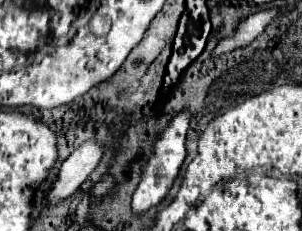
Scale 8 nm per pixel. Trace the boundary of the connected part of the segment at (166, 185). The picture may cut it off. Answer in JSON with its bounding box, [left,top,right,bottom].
[132,113,190,215]

